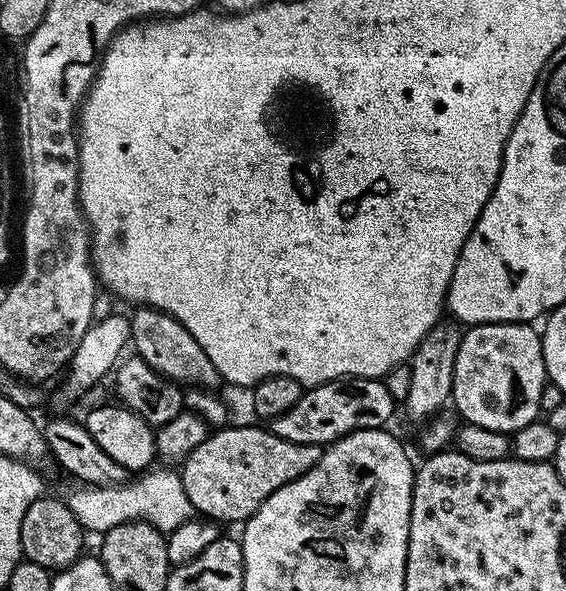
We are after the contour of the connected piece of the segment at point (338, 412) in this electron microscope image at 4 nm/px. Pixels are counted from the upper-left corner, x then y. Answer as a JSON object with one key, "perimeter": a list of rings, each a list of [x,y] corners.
{"perimeter":[[[352,377],[333,380],[317,387],[306,389],[287,413],[276,416],[269,422],[269,430],[284,441],[299,445],[328,446],[359,429],[375,429],[388,425],[397,401],[391,398],[382,379]]]}

